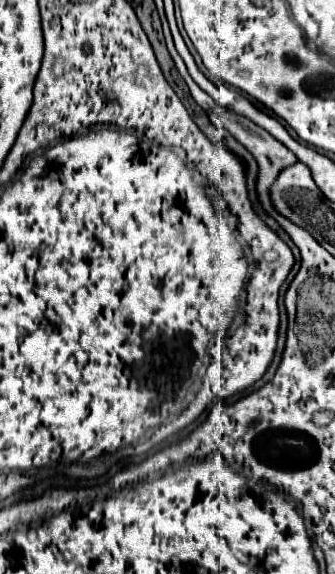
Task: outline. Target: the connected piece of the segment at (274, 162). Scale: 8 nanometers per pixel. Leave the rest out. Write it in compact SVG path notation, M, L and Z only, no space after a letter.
M175 58L175 66L177 66L177 70L179 70L179 74L183 76L183 80L187 82L187 86L189 86L189 92L191 92L191 96L193 96L193 100L209 114L209 120L213 122L213 126L219 130L219 132L229 132L229 134L233 134L235 136L235 140L241 144L241 146L245 146L249 152L251 152L251 156L255 158L255 162L257 162L257 166L259 166L259 172L257 172L257 182L255 182L255 188L257 188L257 196L259 196L259 202L261 202L261 206L263 206L263 210L265 208L273 208L271 204L269 204L269 186L271 186L271 182L277 178L277 174L283 170L283 168L287 168L287 166L291 166L291 164L295 164L297 162L297 158L293 156L293 152L289 152L279 140L273 140L273 136L269 136L269 132L265 132L261 126L257 126L257 124L253 124L249 118L245 118L245 116L241 116L241 114L235 114L235 112L231 112L231 110L227 110L227 108L221 108L221 112L217 112L217 102L215 100L211 100L211 96L209 94L205 94L195 82L193 82L193 78L189 76L189 72L187 72L187 68L185 68L185 64L183 64L183 60L181 58Z

